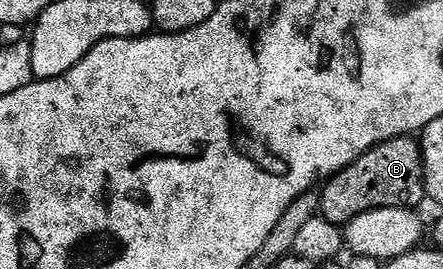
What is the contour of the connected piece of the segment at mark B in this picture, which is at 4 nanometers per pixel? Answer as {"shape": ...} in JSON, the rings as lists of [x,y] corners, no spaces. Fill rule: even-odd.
{"shape":[[[414,136],[381,141],[324,185],[327,186],[321,189],[323,198],[319,212],[326,221],[340,227],[346,227],[357,215],[365,215],[365,211],[389,207],[415,209],[427,197],[422,144]]]}

